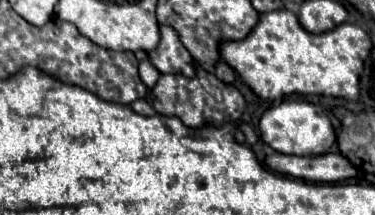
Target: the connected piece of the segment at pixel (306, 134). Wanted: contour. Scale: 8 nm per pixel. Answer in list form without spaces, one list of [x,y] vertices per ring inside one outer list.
[[[287,100],[271,110],[267,110],[259,120],[259,132],[265,144],[269,144],[273,150],[283,154],[295,154],[295,156],[317,156],[329,152],[329,148],[335,142],[335,132],[331,126],[331,120],[321,112],[321,108],[309,104],[309,102],[293,102]]]

